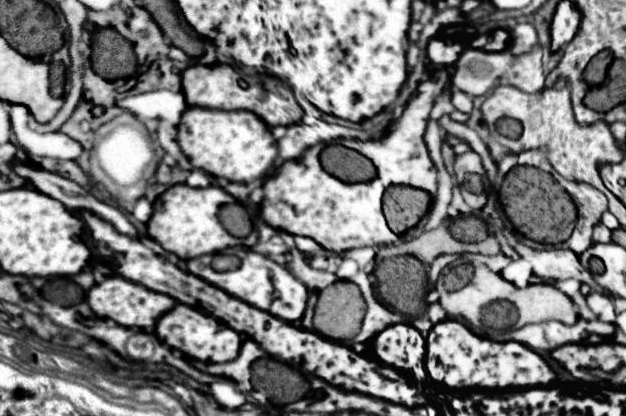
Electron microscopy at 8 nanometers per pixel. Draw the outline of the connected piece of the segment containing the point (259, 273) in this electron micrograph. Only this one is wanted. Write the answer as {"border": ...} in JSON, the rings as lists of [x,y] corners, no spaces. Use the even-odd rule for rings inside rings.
{"border":[[[235,246],[235,248],[231,248],[231,252],[241,260],[241,266],[237,270],[217,272],[211,268],[211,256],[201,256],[201,258],[193,258],[193,274],[197,278],[225,290],[227,294],[233,294],[235,298],[241,298],[243,302],[249,302],[251,306],[257,306],[259,310],[265,310],[285,322],[297,322],[303,316],[309,290],[293,274],[289,274],[289,270],[285,270],[271,258],[257,254],[249,248]]]}

